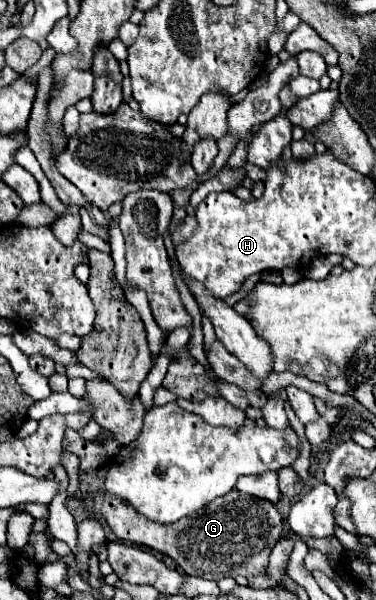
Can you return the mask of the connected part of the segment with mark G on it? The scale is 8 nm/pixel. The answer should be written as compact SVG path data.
M232 490L230 494L212 500L194 516L182 518L176 524L152 522L138 514L126 500L114 498L112 494L98 494L98 498L86 498L84 504L90 512L104 518L118 538L158 550L176 560L188 576L200 576L206 580L220 580L238 574L264 574L270 550L274 548L282 532L282 516L272 502L258 500L238 490Z

